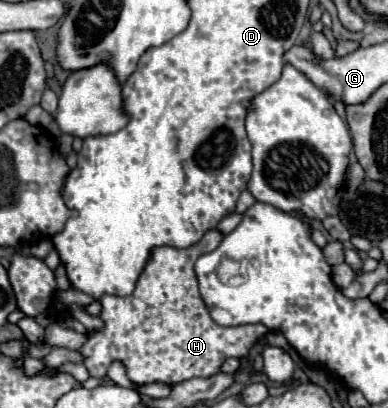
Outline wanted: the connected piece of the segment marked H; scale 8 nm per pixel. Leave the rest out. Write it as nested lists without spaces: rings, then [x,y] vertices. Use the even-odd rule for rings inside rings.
[[[210,229],[196,245],[190,245],[188,249],[168,245],[152,249],[132,295],[104,295],[100,299],[100,319],[106,325],[98,329],[98,333],[90,335],[86,345],[80,349],[84,355],[84,365],[92,377],[104,377],[108,365],[118,359],[126,365],[128,377],[136,385],[154,381],[176,385],[192,377],[210,377],[218,373],[226,357],[248,355],[254,341],[258,341],[268,327],[260,323],[236,327],[216,325],[200,297],[194,273],[196,259],[216,249],[222,237],[224,235],[218,229]]]

